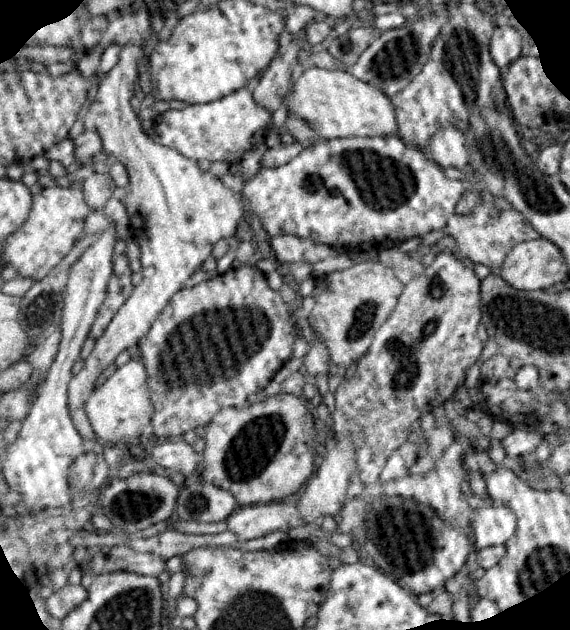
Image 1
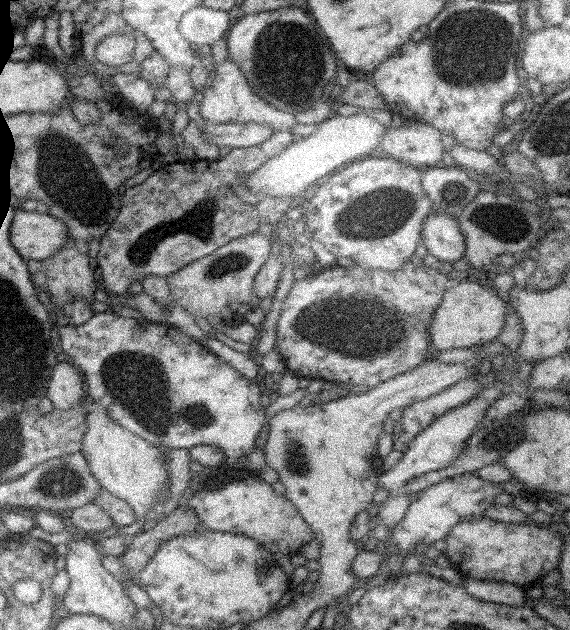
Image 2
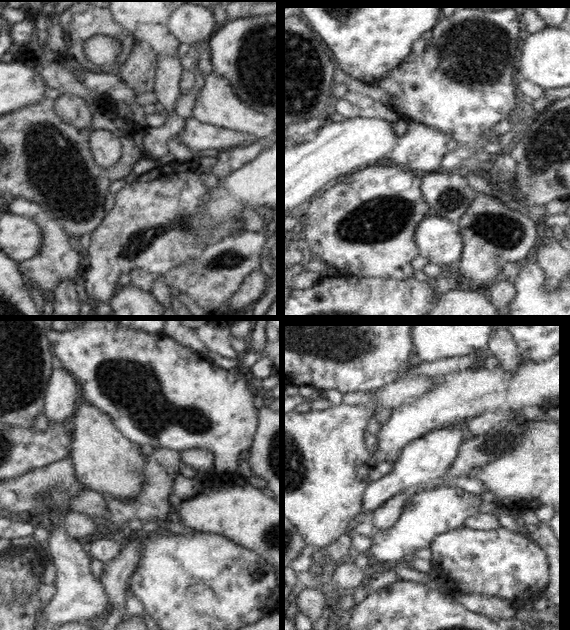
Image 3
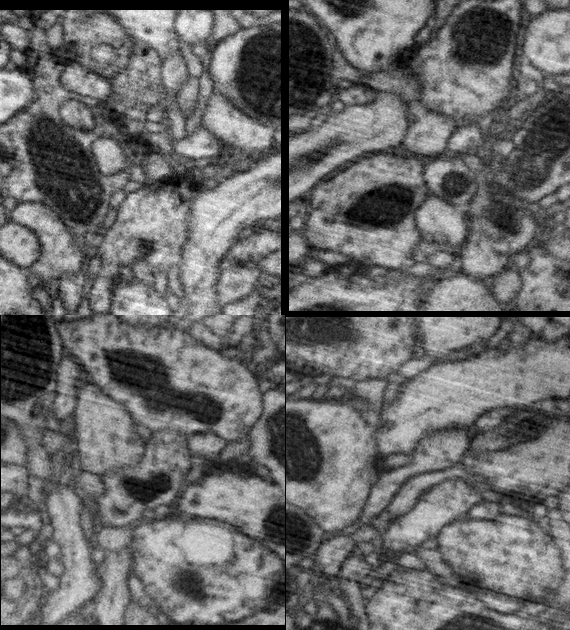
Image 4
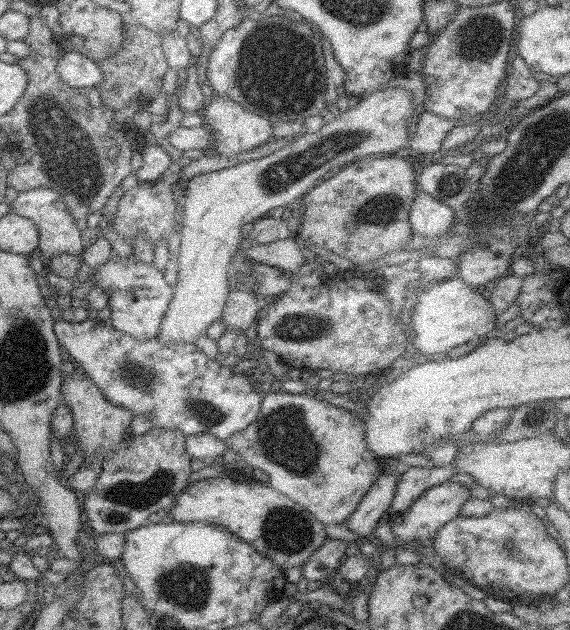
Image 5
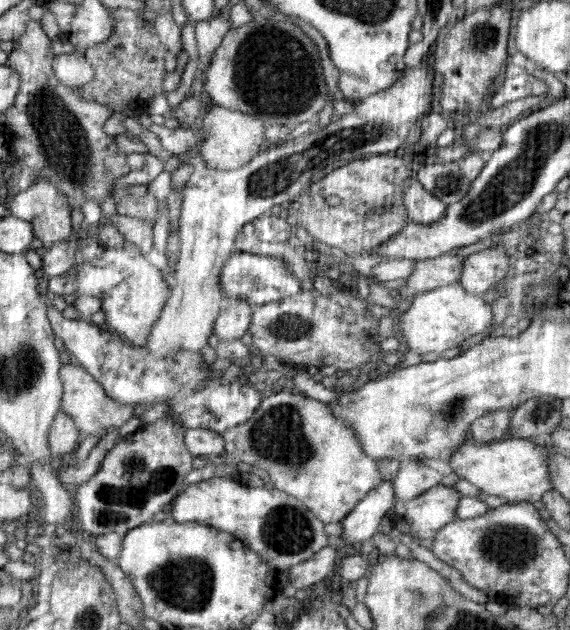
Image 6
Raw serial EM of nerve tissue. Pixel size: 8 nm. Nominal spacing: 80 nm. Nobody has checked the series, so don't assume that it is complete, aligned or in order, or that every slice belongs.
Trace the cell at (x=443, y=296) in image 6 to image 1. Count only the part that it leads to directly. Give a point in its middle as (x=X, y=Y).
(x=118, y=410)

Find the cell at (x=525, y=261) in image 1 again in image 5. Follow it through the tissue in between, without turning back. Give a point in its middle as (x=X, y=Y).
(x=14, y=234)

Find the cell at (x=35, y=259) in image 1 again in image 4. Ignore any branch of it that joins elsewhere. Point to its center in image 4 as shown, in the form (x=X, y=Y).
(x=447, y=503)

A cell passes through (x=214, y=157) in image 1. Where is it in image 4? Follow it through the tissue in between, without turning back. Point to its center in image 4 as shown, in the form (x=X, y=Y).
(x=236, y=494)

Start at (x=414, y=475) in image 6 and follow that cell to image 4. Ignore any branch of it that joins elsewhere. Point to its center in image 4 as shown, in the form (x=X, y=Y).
(x=407, y=498)

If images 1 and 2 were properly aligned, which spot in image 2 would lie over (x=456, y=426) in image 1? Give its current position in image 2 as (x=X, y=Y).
(x=191, y=134)

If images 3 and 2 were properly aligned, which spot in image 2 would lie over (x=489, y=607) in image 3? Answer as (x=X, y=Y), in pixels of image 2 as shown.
(x=500, y=597)

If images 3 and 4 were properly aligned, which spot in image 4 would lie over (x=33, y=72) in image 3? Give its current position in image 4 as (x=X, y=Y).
(x=39, y=79)

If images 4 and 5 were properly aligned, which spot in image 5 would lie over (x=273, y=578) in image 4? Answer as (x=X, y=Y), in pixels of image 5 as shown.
(x=272, y=583)

